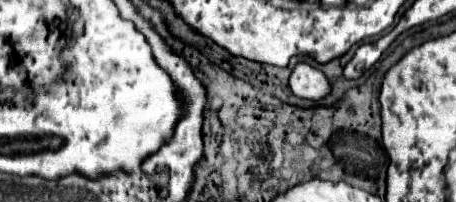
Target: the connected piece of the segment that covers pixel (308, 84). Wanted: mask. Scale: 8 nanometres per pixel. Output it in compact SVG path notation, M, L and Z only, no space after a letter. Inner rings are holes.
M305 62L295 64L295 68L289 76L289 84L297 98L307 98L307 100L319 100L331 88L325 74Z

